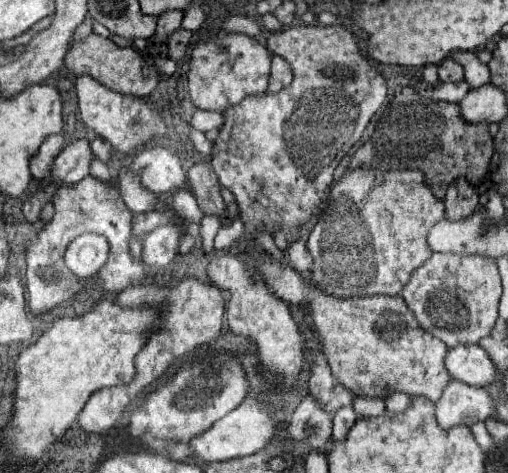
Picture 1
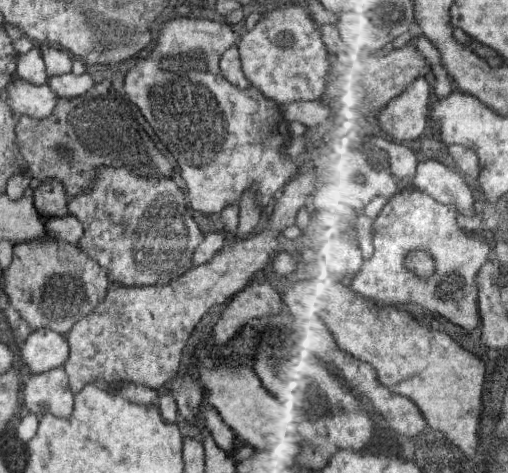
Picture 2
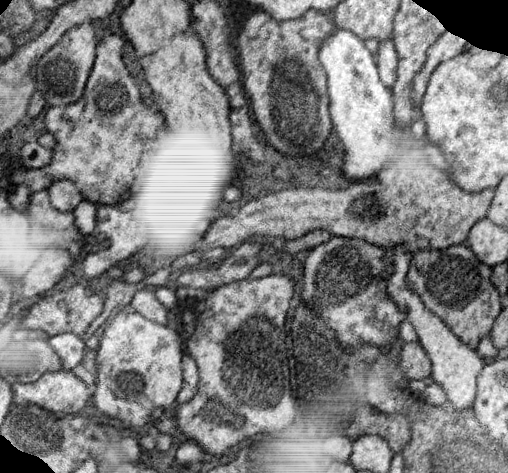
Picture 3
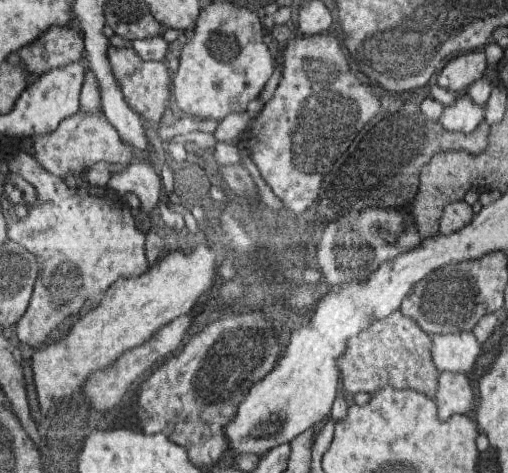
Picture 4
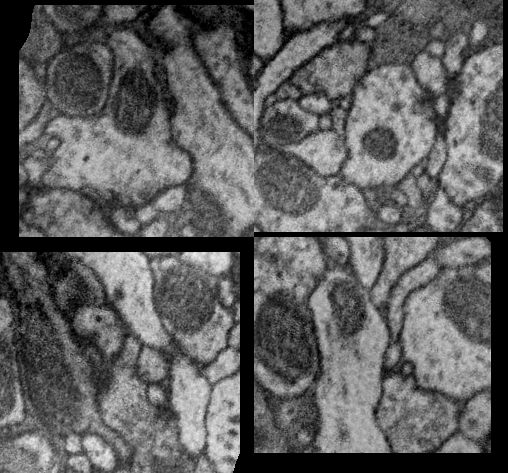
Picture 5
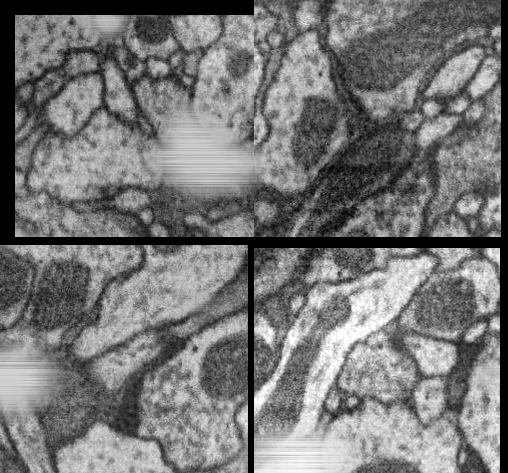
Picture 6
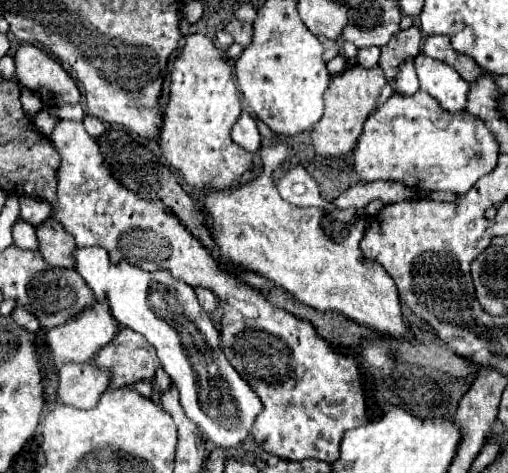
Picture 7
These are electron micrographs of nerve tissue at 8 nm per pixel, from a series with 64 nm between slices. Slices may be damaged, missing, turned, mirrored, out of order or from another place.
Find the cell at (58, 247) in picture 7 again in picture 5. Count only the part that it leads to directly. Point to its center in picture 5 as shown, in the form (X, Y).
(152, 363)

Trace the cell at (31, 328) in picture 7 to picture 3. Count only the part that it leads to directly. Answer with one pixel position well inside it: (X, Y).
(502, 277)

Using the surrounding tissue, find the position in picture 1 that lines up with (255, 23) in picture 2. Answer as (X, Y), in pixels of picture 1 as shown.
(254, 32)

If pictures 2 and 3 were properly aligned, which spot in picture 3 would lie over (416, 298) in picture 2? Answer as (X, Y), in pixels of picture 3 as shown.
(139, 106)

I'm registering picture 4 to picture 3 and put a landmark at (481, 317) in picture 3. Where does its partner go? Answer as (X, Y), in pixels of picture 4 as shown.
(491, 286)

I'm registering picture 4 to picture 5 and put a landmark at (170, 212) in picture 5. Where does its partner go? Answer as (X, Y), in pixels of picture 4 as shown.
(152, 210)

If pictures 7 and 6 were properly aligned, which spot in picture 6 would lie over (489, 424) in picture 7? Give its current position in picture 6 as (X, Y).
(12, 432)

